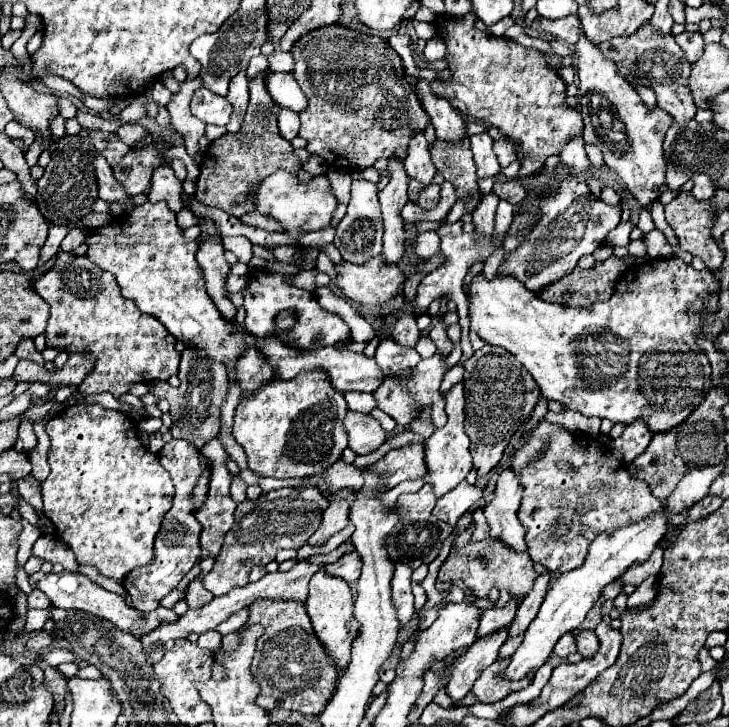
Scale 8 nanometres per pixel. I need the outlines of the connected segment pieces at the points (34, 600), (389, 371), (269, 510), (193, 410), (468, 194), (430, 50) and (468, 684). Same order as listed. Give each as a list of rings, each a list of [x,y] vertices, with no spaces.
[[[34,589],[34,591],[28,595],[28,609],[46,609],[46,607],[50,607],[48,597],[46,597],[42,591]]]
[[[382,339],[376,349],[376,361],[384,375],[396,375],[404,369],[412,369],[420,363],[420,355],[414,349],[402,347],[392,339]]]
[[[276,489],[262,493],[256,501],[244,501],[234,511],[234,525],[224,537],[224,545],[216,557],[216,563],[208,575],[204,575],[202,585],[214,595],[226,595],[234,587],[244,587],[248,583],[250,569],[254,565],[268,565],[276,559],[280,549],[300,549],[308,537],[320,527],[320,519],[328,507],[328,501],[320,491],[304,489]]]
[[[186,347],[182,351],[182,361],[180,361],[180,387],[172,389],[166,381],[156,381],[148,383],[150,393],[154,393],[160,399],[166,399],[170,403],[170,415],[174,419],[174,425],[170,427],[170,433],[174,439],[184,439],[190,441],[196,451],[204,447],[210,439],[218,435],[220,429],[220,405],[226,399],[228,393],[228,371],[224,363],[216,363],[210,359],[204,351]]]
[[[464,139],[464,143],[460,145],[436,141],[430,153],[438,173],[442,173],[444,179],[454,185],[456,199],[466,205],[466,213],[472,213],[480,205],[482,193],[478,189],[478,177],[470,151],[470,141]]]
[[[432,37],[432,39],[426,43],[426,49],[424,49],[424,59],[426,59],[426,63],[440,61],[440,59],[444,59],[444,55],[446,55],[444,43],[442,43],[438,37]]]
[[[508,627],[480,637],[452,667],[452,679],[446,685],[446,693],[452,701],[460,701],[480,677],[480,673],[498,659],[498,651],[508,639]]]

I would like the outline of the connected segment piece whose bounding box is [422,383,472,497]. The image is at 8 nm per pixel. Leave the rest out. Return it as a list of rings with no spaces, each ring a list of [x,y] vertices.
[[[462,383],[454,385],[446,395],[446,415],[448,423],[440,429],[436,429],[426,441],[424,441],[424,465],[426,465],[426,475],[422,477],[424,483],[434,487],[436,497],[446,495],[452,491],[458,483],[466,479],[466,475],[472,469],[472,457],[470,457],[470,439],[464,433],[464,387]]]

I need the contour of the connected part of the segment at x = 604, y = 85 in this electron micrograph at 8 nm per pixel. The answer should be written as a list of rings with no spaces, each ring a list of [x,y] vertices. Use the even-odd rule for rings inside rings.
[[[584,35],[574,45],[576,55],[580,57],[580,113],[584,117],[584,141],[600,147],[604,161],[614,169],[626,183],[630,195],[650,211],[652,203],[660,199],[660,187],[666,185],[666,163],[664,163],[664,135],[672,125],[672,117],[654,107],[648,109],[642,97],[630,87],[616,71],[612,59],[606,59],[598,47],[594,47]],[[622,97],[622,101],[620,101]],[[622,103],[622,111],[620,111]]]

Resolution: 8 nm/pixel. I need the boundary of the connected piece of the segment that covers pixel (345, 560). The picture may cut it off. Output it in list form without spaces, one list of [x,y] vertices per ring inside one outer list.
[[[348,553],[348,555],[340,557],[336,563],[326,565],[326,573],[328,575],[340,577],[346,583],[354,583],[360,577],[360,569],[362,569],[362,563],[360,563],[360,555],[358,553]]]

